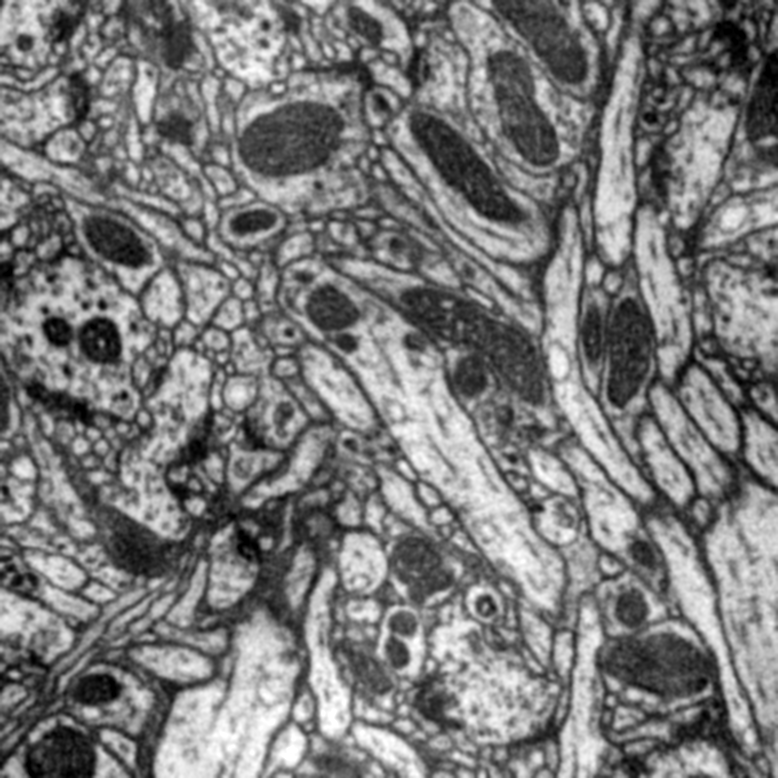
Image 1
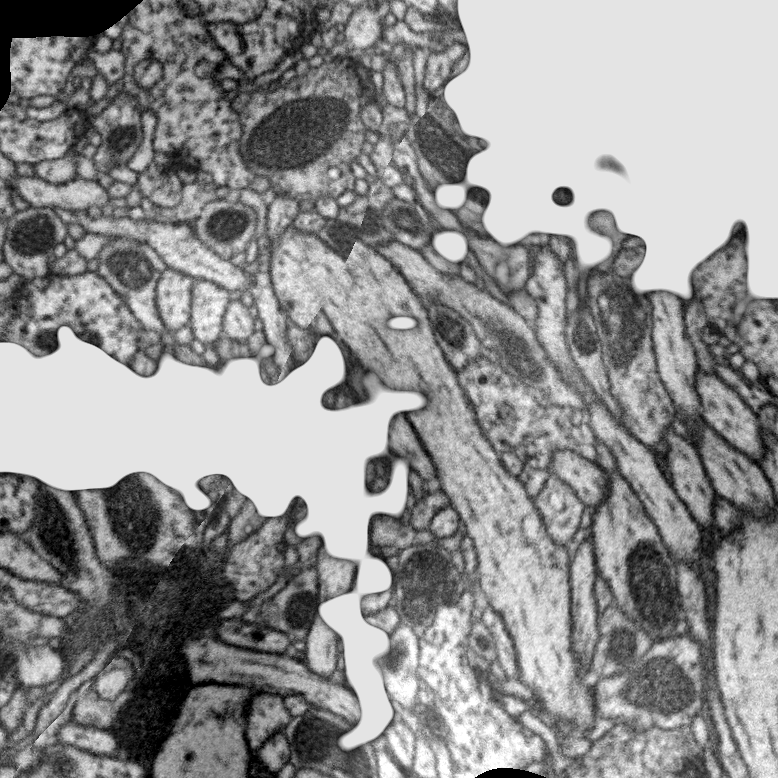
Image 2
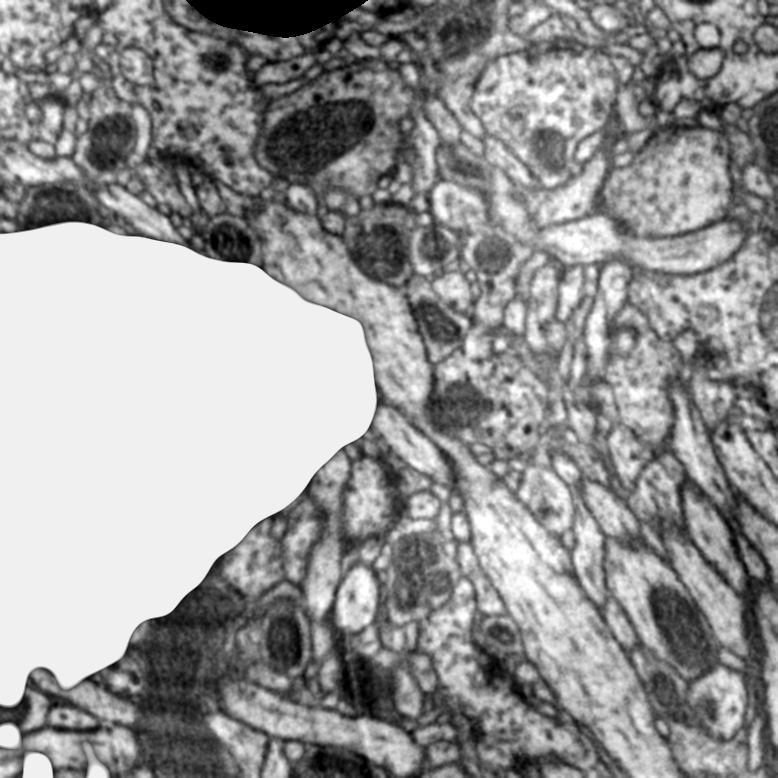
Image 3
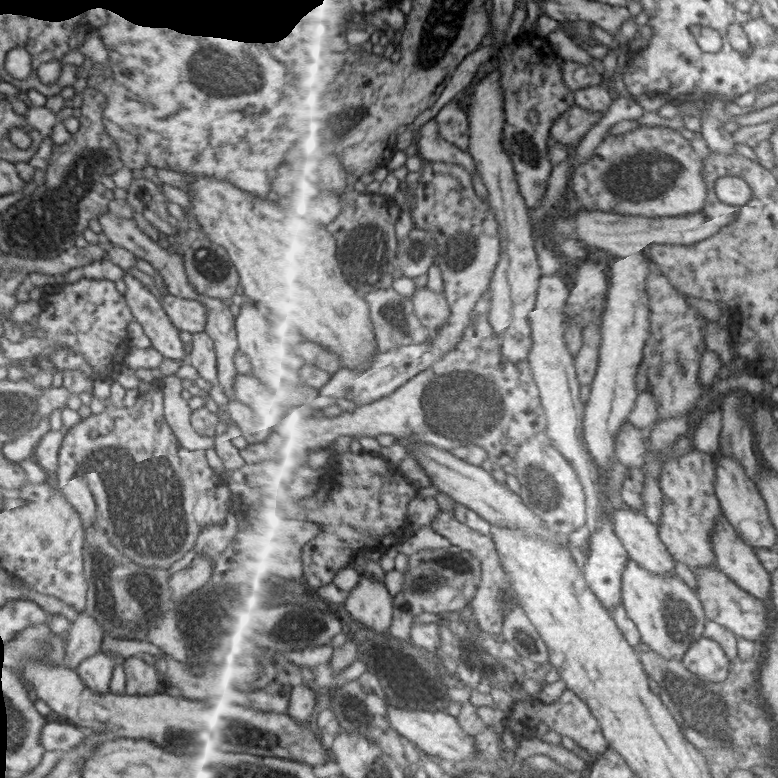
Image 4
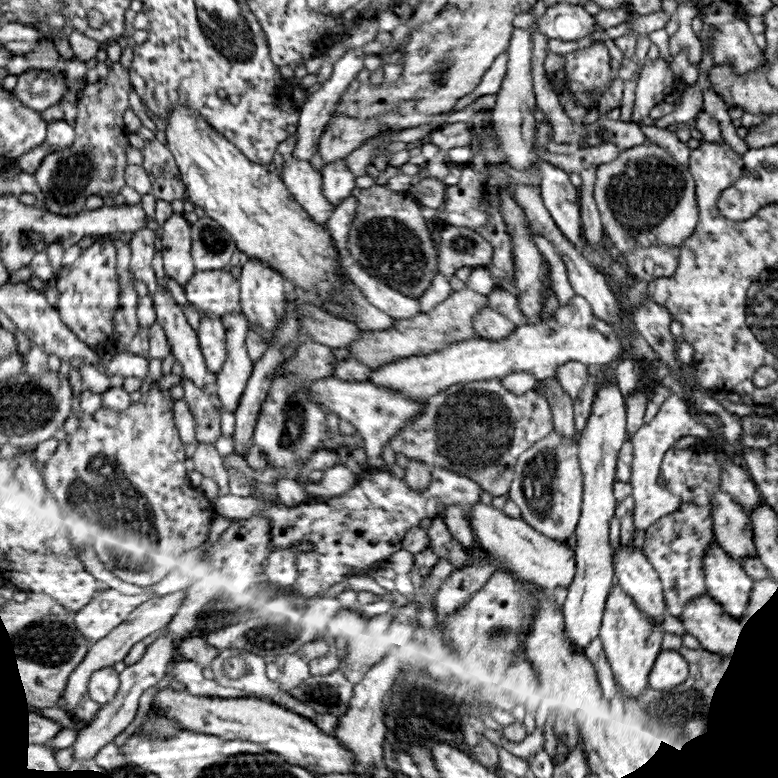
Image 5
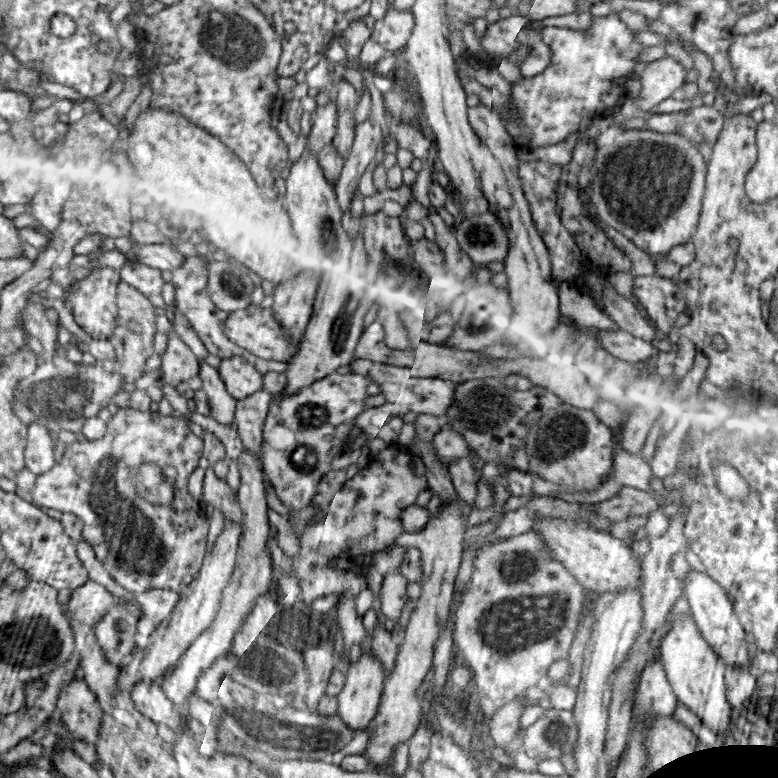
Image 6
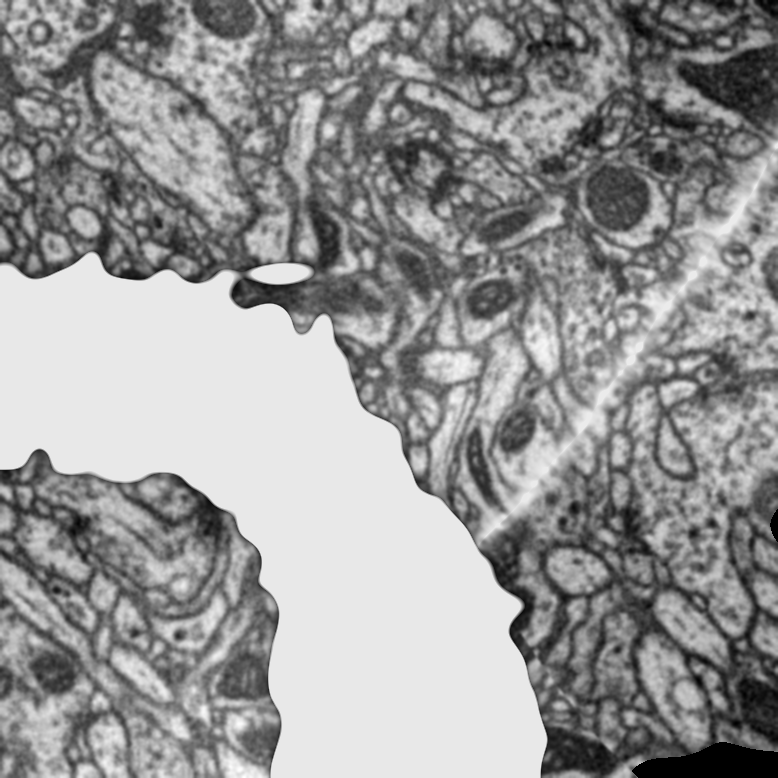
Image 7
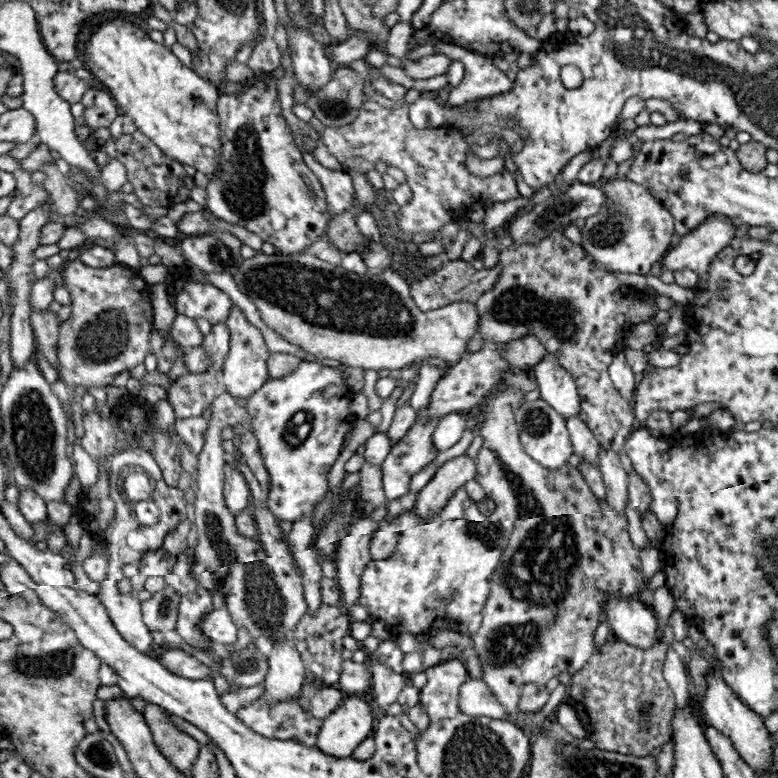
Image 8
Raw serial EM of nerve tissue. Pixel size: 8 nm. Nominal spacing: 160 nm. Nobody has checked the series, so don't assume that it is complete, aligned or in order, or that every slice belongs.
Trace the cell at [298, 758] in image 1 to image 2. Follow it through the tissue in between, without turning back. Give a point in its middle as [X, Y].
[266, 714]

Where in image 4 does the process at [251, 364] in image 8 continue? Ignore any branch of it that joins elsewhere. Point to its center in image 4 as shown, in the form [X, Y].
[202, 356]

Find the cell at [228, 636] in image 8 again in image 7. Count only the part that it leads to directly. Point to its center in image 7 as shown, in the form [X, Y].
[195, 636]

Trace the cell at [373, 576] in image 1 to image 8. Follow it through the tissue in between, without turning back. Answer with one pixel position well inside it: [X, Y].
[341, 733]

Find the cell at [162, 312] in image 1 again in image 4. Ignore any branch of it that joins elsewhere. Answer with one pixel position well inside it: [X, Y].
[188, 315]

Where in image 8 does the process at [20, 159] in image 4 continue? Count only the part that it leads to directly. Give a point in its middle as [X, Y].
[16, 126]

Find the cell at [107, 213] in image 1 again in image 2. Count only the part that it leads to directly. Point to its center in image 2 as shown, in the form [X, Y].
[134, 269]

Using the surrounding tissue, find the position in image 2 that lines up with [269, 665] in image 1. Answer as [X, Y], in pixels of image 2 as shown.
[268, 651]

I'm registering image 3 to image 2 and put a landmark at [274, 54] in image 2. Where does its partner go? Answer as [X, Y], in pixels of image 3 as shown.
[273, 59]

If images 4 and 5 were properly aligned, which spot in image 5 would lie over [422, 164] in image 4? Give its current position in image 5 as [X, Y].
[438, 170]

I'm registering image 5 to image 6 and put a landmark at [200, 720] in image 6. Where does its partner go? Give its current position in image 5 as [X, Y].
[213, 672]

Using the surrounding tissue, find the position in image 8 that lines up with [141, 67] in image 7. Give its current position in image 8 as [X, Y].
[161, 58]

